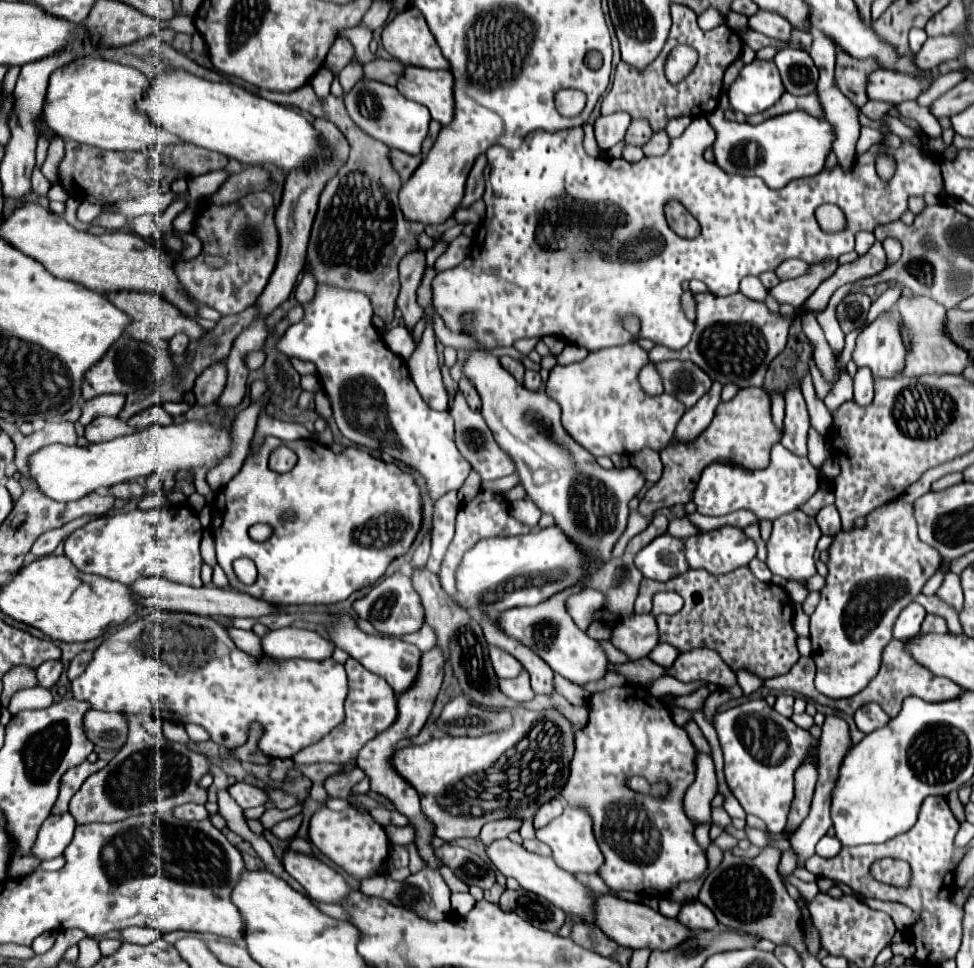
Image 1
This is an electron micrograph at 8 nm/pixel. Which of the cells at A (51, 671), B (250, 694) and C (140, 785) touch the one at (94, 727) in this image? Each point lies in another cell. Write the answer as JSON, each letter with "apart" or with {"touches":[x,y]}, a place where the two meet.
{"A":"apart","B":{"touches":[107,711]},"C":{"touches":[127,731]}}

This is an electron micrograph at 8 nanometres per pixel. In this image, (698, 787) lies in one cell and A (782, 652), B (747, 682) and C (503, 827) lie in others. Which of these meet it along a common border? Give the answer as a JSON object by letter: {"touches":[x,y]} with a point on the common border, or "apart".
{"A":"apart","B":"apart","C":"apart"}

